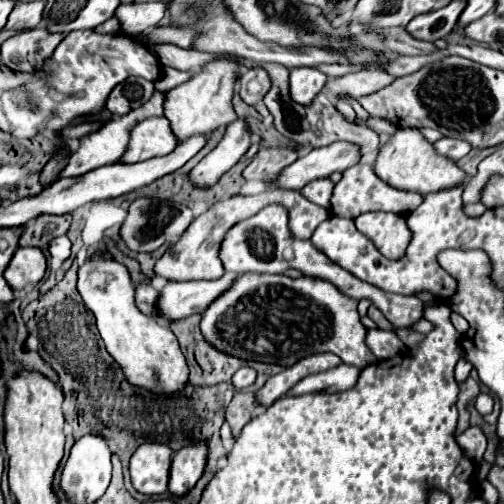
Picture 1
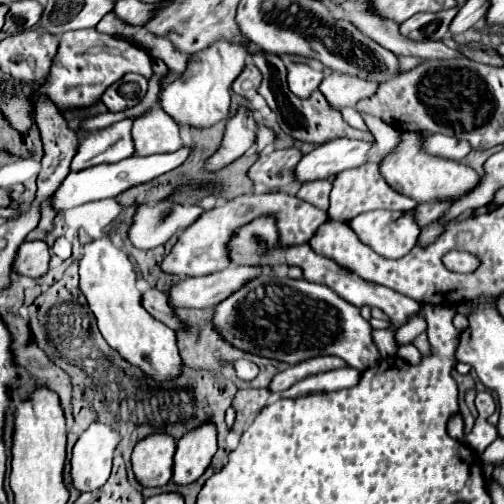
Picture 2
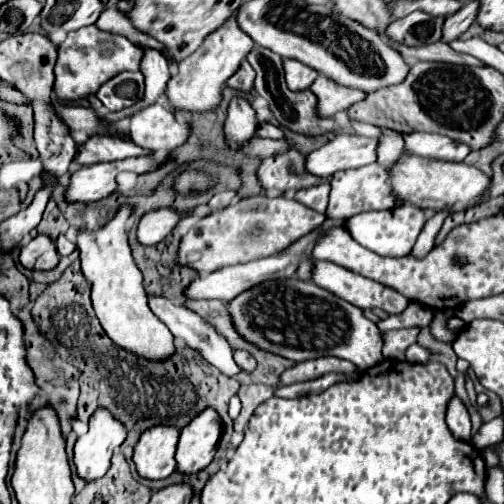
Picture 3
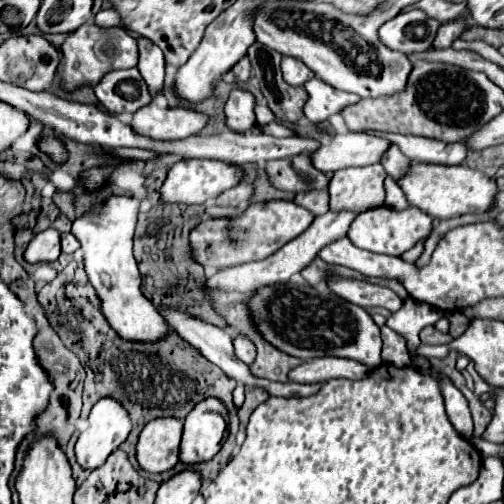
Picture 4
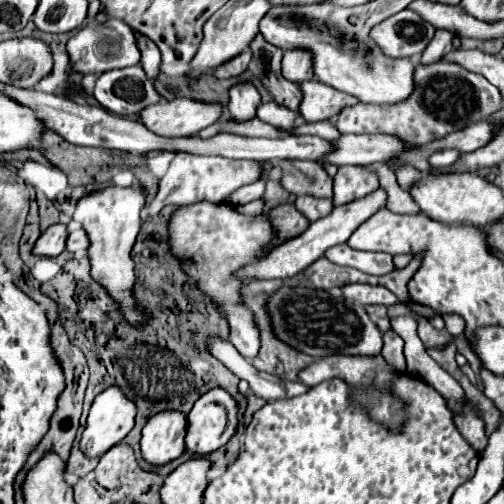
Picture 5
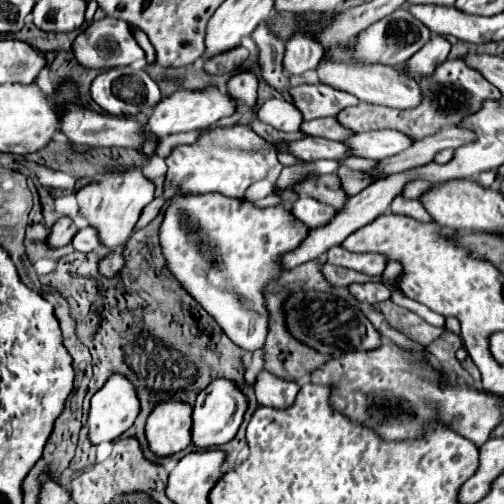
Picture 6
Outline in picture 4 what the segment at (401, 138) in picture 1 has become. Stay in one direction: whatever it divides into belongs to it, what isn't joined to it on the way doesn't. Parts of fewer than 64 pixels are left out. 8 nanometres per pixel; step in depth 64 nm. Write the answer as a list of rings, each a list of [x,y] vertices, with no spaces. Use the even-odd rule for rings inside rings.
[[[412,162],[408,172],[396,180],[402,188],[408,204],[420,208],[422,212],[430,214],[432,218],[444,220],[462,216],[468,212],[486,212],[494,204],[494,194],[498,192],[498,186],[492,178],[488,178],[480,170],[472,170],[464,164],[460,166],[438,166],[438,164],[424,164],[424,162]]]

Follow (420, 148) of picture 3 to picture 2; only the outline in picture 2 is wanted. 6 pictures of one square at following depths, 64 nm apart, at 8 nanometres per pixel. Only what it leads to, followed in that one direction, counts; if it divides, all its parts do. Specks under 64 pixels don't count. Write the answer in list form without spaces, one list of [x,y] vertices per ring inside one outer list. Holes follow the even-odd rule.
[[[434,134],[430,138],[422,138],[422,146],[428,154],[452,158],[452,160],[462,160],[472,150],[472,146],[468,142],[456,140],[452,136],[444,136],[444,134]]]

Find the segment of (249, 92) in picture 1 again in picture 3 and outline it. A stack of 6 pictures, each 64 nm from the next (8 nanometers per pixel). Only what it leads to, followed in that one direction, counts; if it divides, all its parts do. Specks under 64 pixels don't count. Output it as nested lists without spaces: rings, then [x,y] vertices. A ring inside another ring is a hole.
[[[244,60],[240,70],[228,80],[228,86],[234,90],[240,90],[240,92],[250,92],[254,88],[254,78],[256,78],[254,68],[248,64],[248,60]]]

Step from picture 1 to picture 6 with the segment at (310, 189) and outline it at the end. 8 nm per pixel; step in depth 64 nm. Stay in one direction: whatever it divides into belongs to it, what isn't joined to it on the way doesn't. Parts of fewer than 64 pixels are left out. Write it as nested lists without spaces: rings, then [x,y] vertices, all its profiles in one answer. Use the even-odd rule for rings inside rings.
[[[300,196],[294,204],[292,204],[292,212],[296,218],[300,218],[308,228],[316,228],[320,224],[326,224],[328,220],[332,220],[332,216],[336,214],[336,210],[324,202],[312,200],[310,196]]]

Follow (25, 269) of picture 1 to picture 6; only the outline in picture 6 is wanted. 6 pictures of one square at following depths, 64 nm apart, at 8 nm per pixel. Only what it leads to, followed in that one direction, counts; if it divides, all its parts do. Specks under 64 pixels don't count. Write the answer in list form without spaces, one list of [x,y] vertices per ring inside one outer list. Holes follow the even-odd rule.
[[[60,218],[52,226],[52,230],[46,238],[46,244],[48,244],[48,248],[62,248],[72,240],[74,234],[76,234],[76,226],[72,224],[72,220],[70,218]]]

